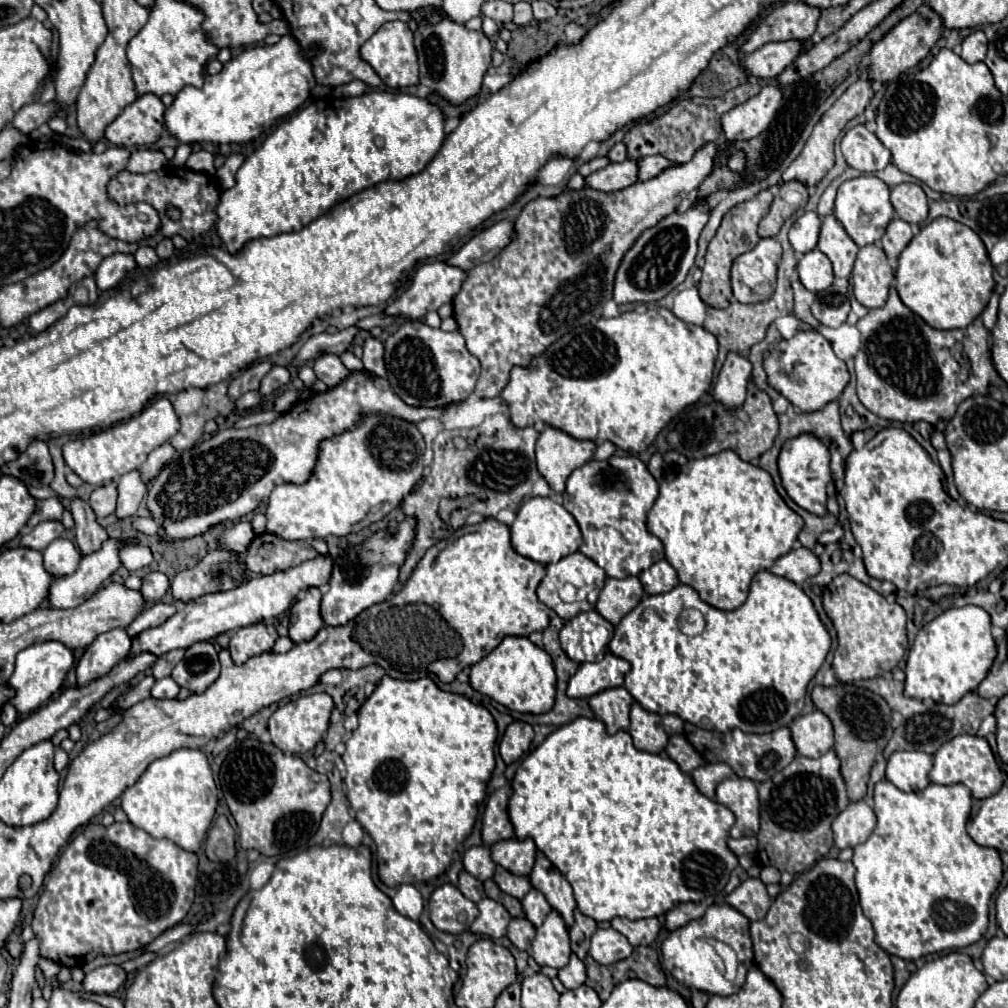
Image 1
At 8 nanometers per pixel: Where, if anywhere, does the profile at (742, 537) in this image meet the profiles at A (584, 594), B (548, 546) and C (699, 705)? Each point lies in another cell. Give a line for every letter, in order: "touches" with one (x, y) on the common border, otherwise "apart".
A: apart
B: apart
C: touches (721, 608)

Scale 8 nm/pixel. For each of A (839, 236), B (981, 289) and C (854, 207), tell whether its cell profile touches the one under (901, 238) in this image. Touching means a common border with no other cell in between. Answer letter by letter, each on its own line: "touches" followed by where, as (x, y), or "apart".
A: apart
B: touches (907, 244)
C: touches (886, 227)

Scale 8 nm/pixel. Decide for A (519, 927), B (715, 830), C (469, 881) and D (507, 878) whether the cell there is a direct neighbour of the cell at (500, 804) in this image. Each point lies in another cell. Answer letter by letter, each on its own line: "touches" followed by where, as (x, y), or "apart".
A: apart
B: touches (508, 811)
C: apart
D: apart

